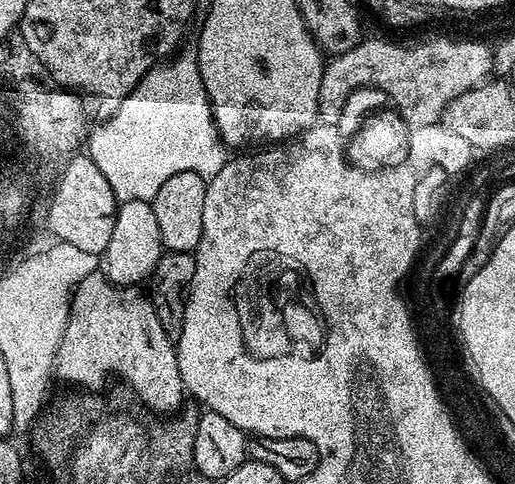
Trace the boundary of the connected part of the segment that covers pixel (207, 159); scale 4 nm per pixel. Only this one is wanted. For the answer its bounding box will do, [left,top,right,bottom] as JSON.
[88,51,228,202]

